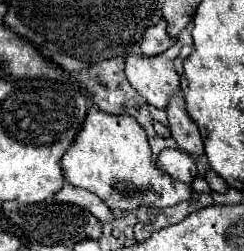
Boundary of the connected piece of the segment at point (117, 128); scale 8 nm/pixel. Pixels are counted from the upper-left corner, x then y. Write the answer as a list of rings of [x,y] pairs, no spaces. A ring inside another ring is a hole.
[[[96,105],[90,107],[78,139],[70,145],[70,151],[62,155],[64,179],[86,191],[98,195],[112,211],[128,211],[140,205],[146,207],[172,207],[188,201],[192,187],[164,175],[152,161],[152,151],[146,139],[146,131],[130,115],[108,115]]]

